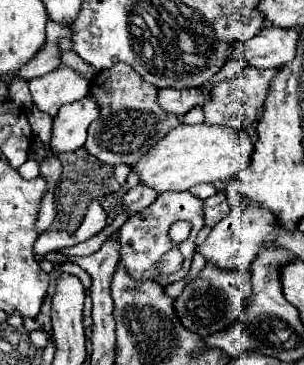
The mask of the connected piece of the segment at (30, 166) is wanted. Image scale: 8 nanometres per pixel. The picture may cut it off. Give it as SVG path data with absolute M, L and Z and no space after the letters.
M34 160L26 161L18 169L20 175L25 179L33 179L40 174L39 164Z

